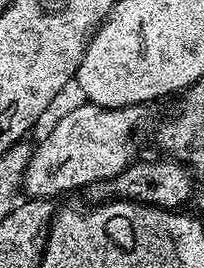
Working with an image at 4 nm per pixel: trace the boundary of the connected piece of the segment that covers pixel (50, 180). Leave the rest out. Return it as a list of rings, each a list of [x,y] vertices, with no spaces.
[[[80,102],[80,107],[67,111],[51,127],[51,132],[38,144],[34,144],[29,169],[25,169],[23,191],[33,199],[54,200],[55,195],[63,195],[66,191],[86,189],[90,183],[115,179],[117,173],[136,162],[135,130],[143,123],[148,108],[141,107],[102,107],[96,103]]]

